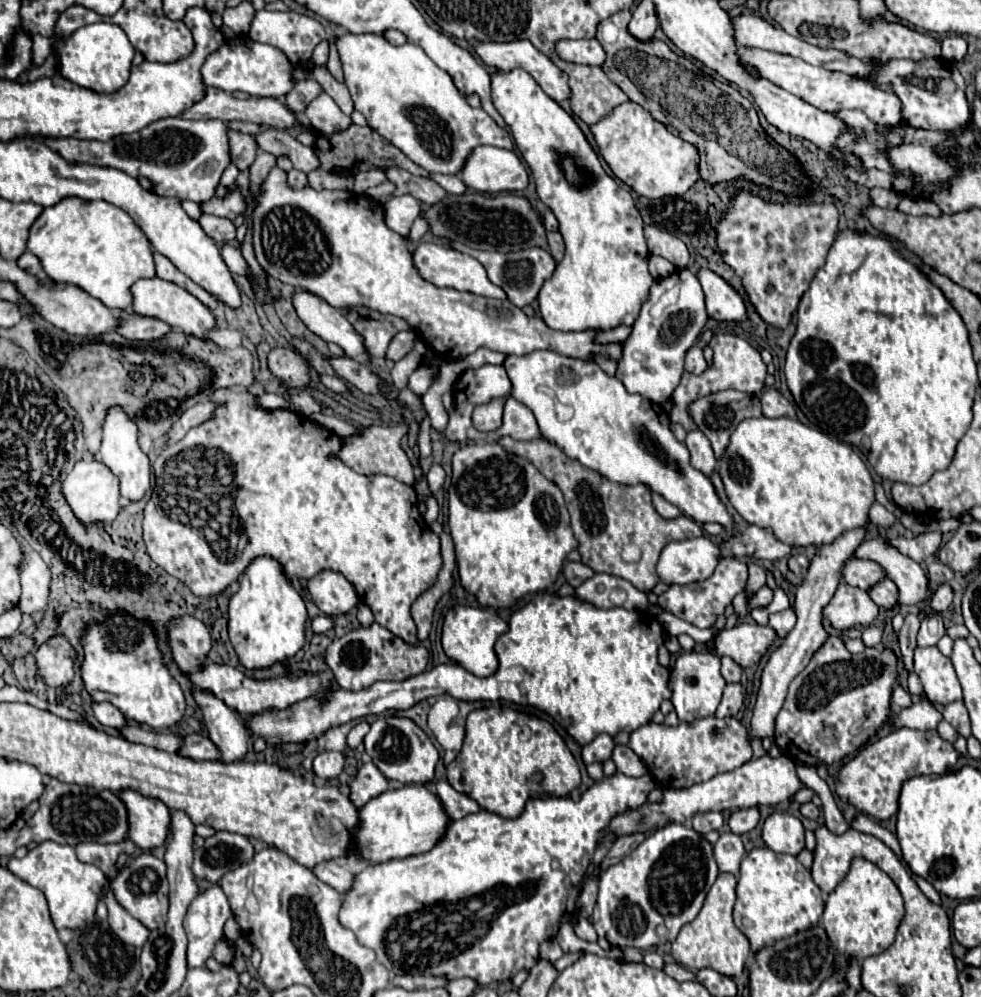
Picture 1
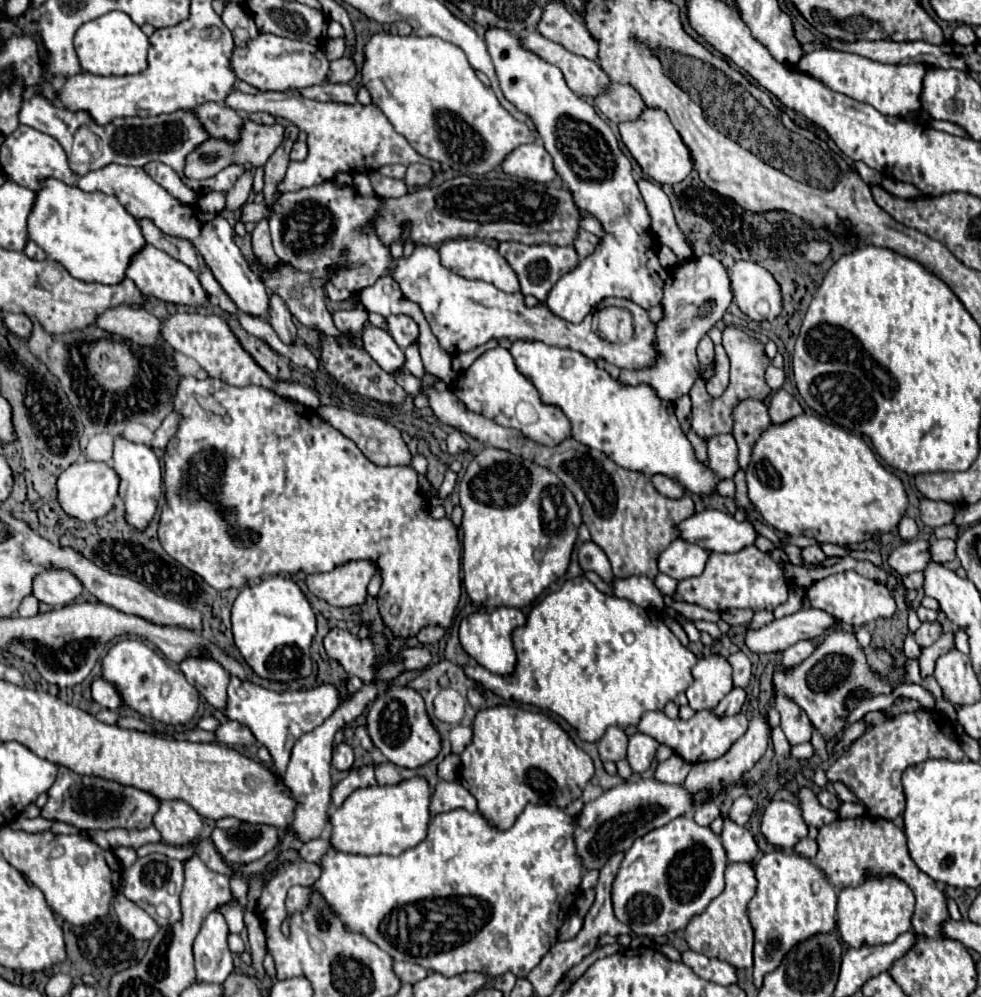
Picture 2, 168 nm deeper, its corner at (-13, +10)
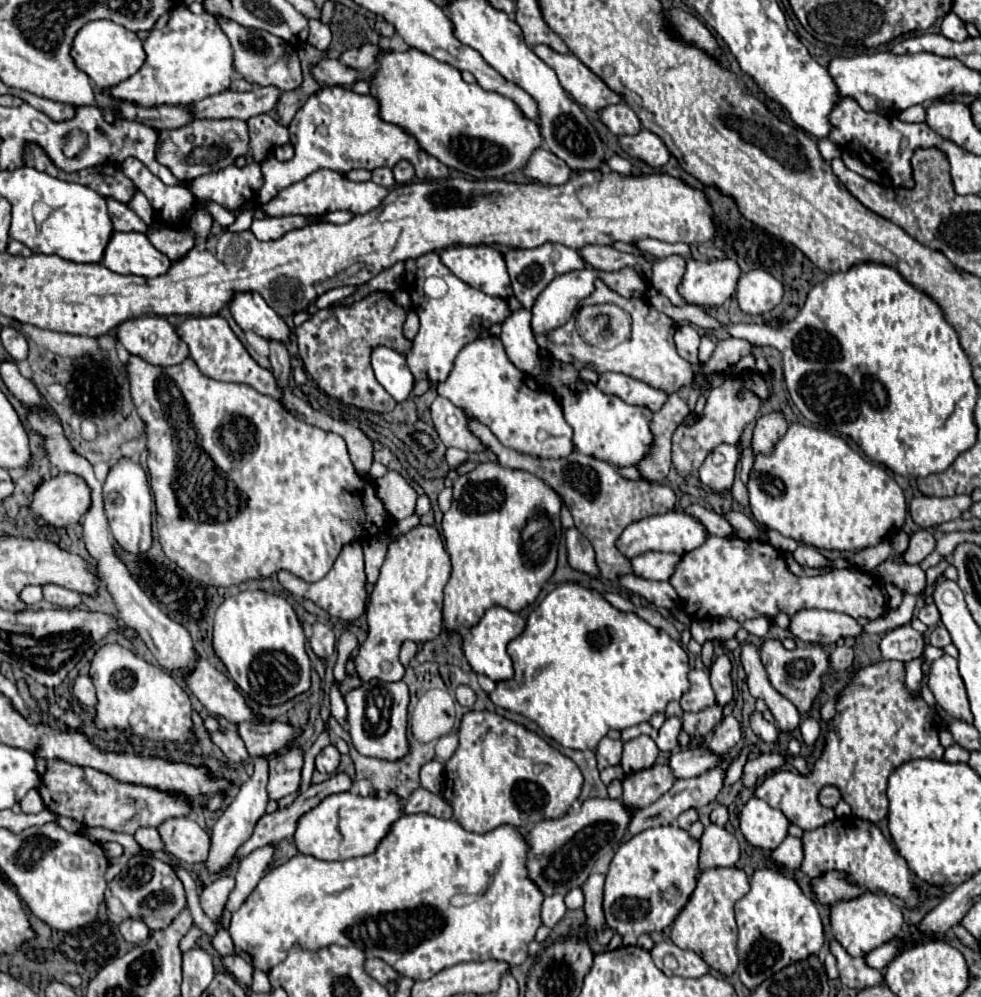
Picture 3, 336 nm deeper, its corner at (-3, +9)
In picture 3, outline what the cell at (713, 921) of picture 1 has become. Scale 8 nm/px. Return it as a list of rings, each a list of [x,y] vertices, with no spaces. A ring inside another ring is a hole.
[[[721,867],[721,869],[703,871],[689,903],[677,915],[677,921],[673,921],[671,925],[671,941],[681,949],[695,951],[711,969],[723,975],[733,975],[739,963],[737,925],[735,925],[733,905],[737,899],[745,897],[747,891],[749,891],[749,879],[745,871],[737,867]]]

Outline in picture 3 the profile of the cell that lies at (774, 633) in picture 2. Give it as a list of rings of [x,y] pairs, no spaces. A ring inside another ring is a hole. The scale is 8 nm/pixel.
[[[821,609],[799,611],[791,619],[789,629],[795,637],[817,645],[831,645],[837,639],[863,635],[863,625],[859,625],[857,619],[845,613],[821,611]]]

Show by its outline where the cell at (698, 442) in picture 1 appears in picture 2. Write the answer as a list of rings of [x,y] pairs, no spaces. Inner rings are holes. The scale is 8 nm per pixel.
[[[731,434],[711,436],[711,440],[707,440],[707,446],[709,446],[709,468],[719,478],[733,478],[735,472],[739,470],[735,438]]]

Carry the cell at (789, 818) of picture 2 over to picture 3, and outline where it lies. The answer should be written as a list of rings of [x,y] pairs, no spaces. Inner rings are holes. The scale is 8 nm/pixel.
[[[751,797],[741,809],[739,827],[751,845],[771,851],[787,837],[789,821],[779,809],[769,807],[757,797]]]

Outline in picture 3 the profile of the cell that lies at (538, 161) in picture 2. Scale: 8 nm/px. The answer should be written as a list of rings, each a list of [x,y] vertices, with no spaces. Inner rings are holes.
[[[539,147],[531,155],[523,173],[543,185],[563,185],[565,181],[577,175],[573,173],[573,169],[569,169],[569,165],[565,165],[565,161],[561,161],[559,157],[553,157],[553,153],[549,153],[543,147]]]

